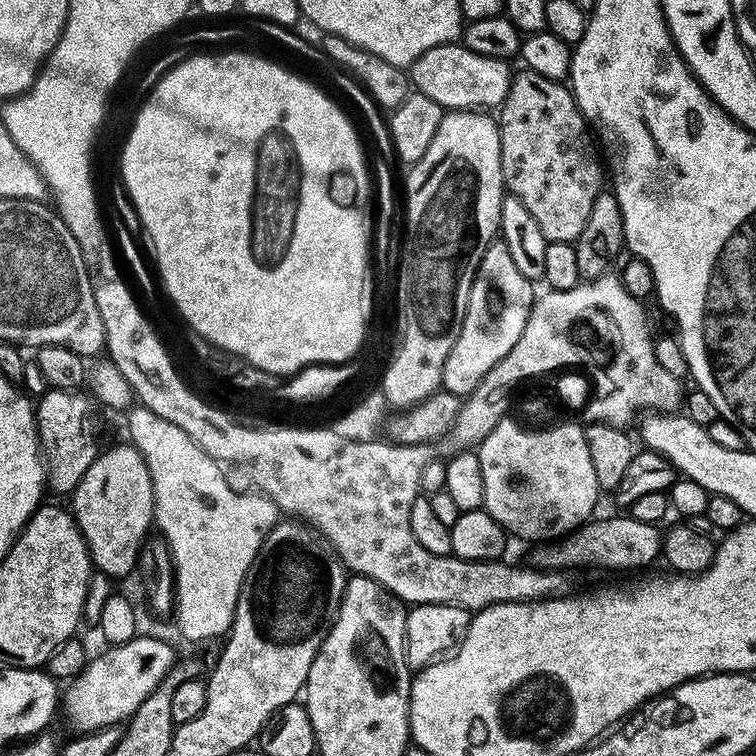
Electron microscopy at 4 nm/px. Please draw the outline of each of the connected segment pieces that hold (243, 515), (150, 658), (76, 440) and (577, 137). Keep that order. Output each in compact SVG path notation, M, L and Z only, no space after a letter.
M143 406L129 407L126 416L128 416L127 439L142 454L150 470L156 503L155 527L157 529L160 527L159 535L172 554L176 589L174 601L176 628L188 640L212 640L220 635L223 637L231 629L238 594L240 587L244 585L248 568L254 562L269 530L278 523L277 506L263 494L233 488L225 469L218 461L207 456L202 446L198 446L194 438L186 434L186 430L174 426L174 422L158 418L158 414Z
M137 635L130 642L105 647L101 656L93 655L88 664L78 674L76 679L67 685L68 688L62 692L62 712L72 716L72 724L80 734L96 732L102 728L119 725L127 721L154 694L156 687L166 678L166 674L176 665L178 653L169 645L169 641L159 640L156 637L144 637Z
M48 388L39 397L38 403L35 405L36 435L40 441L40 451L46 465L46 484L51 491L53 488L56 492L72 493L78 486L78 482L82 482L82 474L86 474L86 470L90 470L90 462L94 462L94 458L100 455L102 451L100 424L96 421L95 407L97 408L97 405L94 403L93 397L84 390Z
M529 68L520 70L520 73L517 71L511 77L509 92L503 104L498 108L498 123L505 189L516 196L522 206L526 206L526 210L530 210L530 215L534 217L534 222L538 222L538 227L542 229L548 243L575 242L590 218L594 198L598 198L598 194L605 187L606 176L602 171L602 160L598 155L597 145L596 148L592 145L594 136L590 131L589 121L584 119L576 105L571 87L559 80L546 78Z

